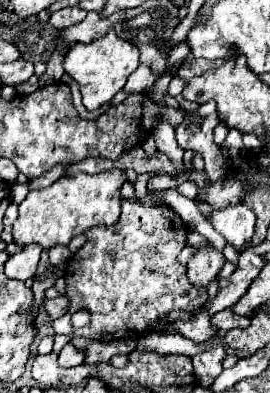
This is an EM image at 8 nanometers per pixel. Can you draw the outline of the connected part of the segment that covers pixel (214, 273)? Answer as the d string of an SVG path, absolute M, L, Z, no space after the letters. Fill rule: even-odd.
M198 249L194 259L188 263L188 281L198 289L208 287L208 283L218 277L224 263L224 255L216 249Z

